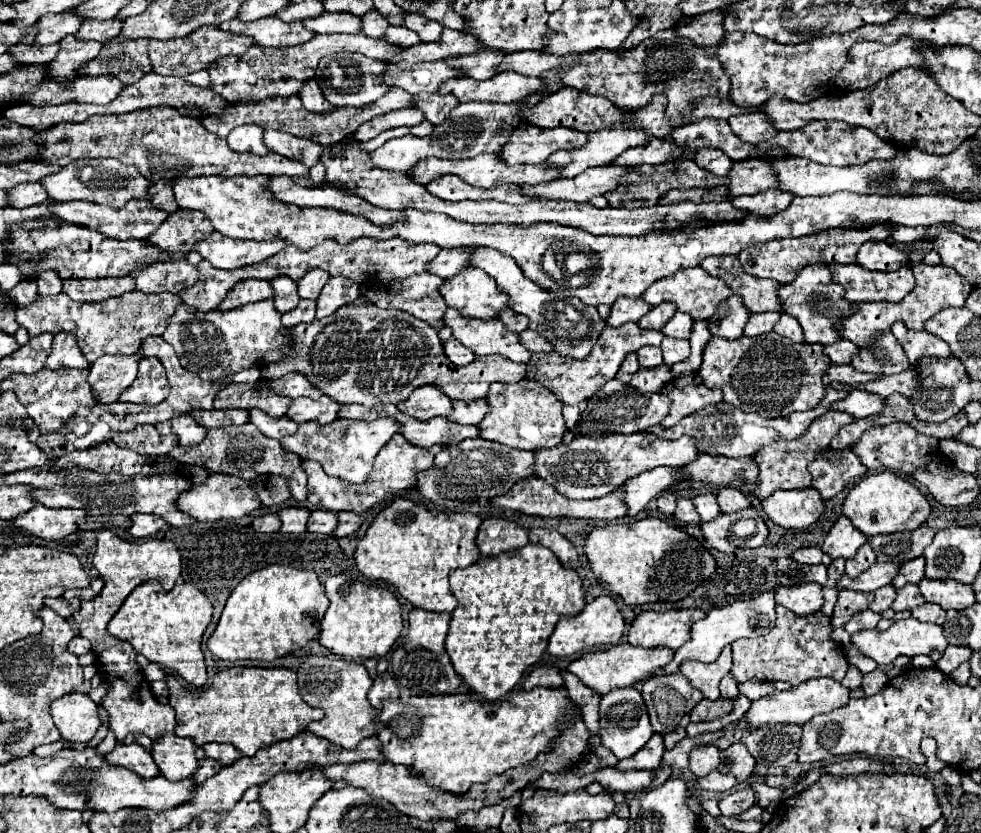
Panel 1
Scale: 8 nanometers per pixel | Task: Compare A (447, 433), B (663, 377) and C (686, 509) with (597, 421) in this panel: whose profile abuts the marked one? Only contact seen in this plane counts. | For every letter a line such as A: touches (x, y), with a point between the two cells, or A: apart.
A: apart
B: touches (643, 391)
C: apart

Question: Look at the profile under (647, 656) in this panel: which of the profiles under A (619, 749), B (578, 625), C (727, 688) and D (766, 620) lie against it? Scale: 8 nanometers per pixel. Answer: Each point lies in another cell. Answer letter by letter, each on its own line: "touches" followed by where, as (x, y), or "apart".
A: touches (620, 687)
B: touches (601, 647)
C: apart
D: touches (665, 663)

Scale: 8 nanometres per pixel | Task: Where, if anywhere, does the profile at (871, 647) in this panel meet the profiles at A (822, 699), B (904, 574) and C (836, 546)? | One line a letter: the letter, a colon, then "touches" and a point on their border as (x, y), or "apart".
A: apart
B: apart
C: apart

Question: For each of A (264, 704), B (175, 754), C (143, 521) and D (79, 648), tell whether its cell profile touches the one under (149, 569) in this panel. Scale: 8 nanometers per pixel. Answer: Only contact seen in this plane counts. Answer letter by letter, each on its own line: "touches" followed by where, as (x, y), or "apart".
A: touches (175, 715)
B: touches (161, 735)
C: touches (144, 538)
D: touches (86, 639)

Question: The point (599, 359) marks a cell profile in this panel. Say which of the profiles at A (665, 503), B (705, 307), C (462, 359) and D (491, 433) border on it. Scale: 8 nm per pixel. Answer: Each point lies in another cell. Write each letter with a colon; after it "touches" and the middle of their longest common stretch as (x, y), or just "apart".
A: apart
B: apart
C: apart
D: touches (546, 387)

